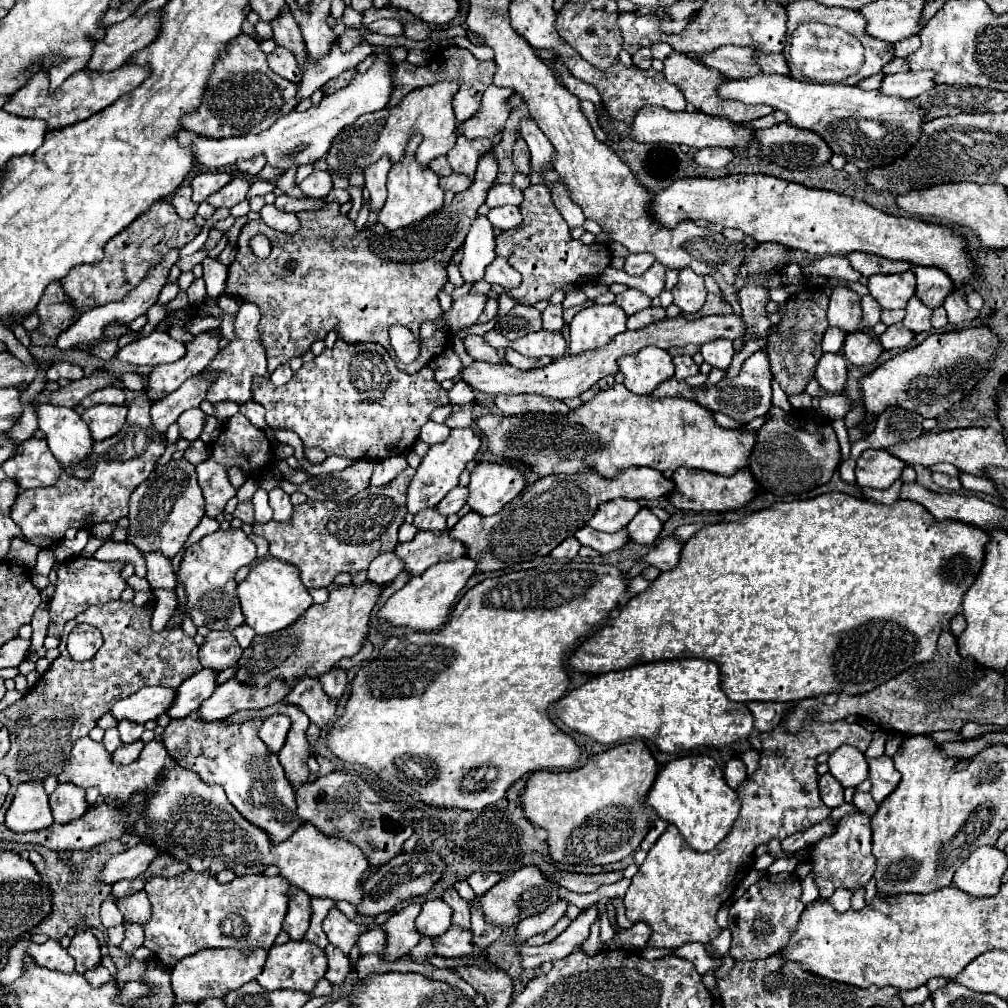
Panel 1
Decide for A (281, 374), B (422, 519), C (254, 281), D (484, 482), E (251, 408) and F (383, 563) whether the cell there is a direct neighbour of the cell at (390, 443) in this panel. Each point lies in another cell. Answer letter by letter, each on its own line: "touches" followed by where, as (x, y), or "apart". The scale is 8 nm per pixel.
A: touches (280, 385)
B: apart
C: touches (366, 342)
D: apart
E: touches (263, 407)
F: apart

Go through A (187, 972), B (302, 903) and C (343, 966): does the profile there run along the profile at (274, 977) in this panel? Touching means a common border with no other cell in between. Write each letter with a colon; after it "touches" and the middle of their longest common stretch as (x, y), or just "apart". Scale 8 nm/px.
A: touches (263, 965)
B: touches (297, 940)
C: touches (326, 963)

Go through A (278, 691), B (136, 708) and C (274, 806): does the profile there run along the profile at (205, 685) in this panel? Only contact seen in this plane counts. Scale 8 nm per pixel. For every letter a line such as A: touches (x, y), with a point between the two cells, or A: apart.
A: touches (207, 698)
B: touches (172, 702)
C: touches (185, 716)

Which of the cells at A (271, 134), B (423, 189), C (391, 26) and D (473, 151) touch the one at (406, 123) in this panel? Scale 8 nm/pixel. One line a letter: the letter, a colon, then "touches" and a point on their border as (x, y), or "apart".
A: touches (350, 125)
B: touches (416, 150)
C: apart
D: touches (454, 144)

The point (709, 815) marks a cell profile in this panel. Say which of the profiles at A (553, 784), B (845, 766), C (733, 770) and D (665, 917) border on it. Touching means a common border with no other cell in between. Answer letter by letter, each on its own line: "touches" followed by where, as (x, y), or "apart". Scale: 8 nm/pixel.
A: touches (648, 792)
B: apart
C: touches (725, 780)
D: touches (720, 841)

